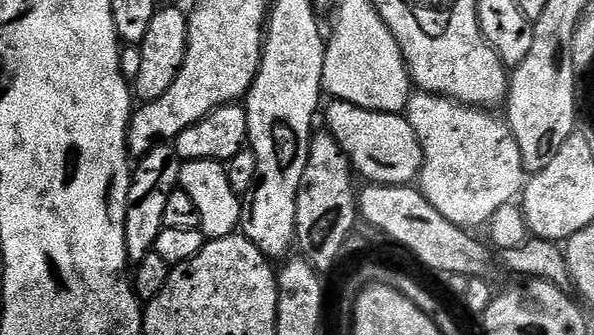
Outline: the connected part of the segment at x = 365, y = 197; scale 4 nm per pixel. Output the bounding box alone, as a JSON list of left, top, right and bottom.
[357,184,491,278]

